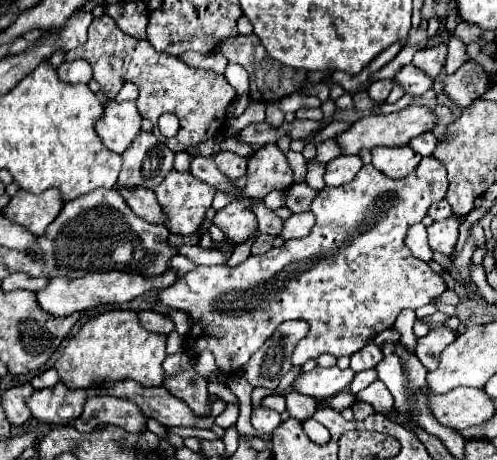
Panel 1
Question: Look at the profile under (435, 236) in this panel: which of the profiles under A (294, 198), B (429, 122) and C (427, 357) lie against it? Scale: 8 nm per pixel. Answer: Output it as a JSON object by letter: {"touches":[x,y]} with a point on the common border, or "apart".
{"A":"apart","B":"apart","C":"apart"}

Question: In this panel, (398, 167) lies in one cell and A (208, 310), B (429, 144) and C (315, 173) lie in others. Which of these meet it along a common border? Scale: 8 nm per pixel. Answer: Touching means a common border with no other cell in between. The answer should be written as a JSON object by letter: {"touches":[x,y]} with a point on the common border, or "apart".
{"A":{"touches":[393,177]},"B":{"touches":[415,151]},"C":"apart"}

